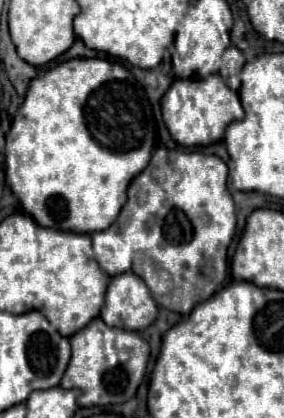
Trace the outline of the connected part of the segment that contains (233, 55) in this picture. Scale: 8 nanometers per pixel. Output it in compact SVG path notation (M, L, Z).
M228 47L228 49L224 51L224 57L222 57L220 63L218 73L220 70L222 79L228 83L230 89L238 91L238 87L240 87L240 79L238 79L238 75L240 75L240 71L242 71L246 59L242 57L242 53L240 53L236 47Z

